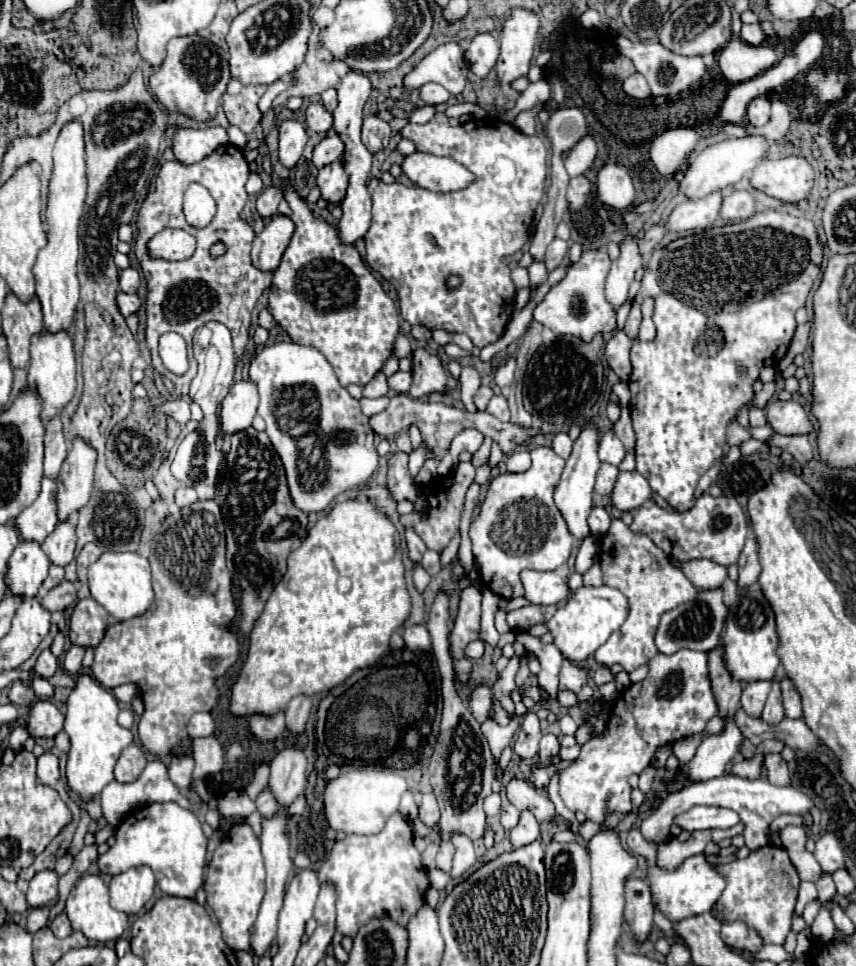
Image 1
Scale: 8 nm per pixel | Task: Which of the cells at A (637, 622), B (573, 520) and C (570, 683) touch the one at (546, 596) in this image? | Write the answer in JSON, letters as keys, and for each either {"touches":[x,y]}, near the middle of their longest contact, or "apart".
{"A":"apart","B":"apart","C":"apart"}

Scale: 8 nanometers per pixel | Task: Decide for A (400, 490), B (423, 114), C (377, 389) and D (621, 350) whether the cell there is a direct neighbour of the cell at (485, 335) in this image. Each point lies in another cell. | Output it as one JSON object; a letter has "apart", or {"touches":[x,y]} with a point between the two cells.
{"A":"apart","B":{"touches":[421,124]},"C":"apart","D":"apart"}

